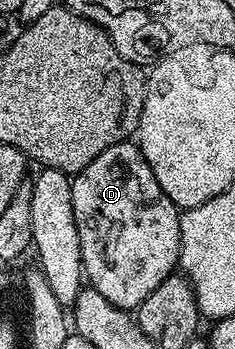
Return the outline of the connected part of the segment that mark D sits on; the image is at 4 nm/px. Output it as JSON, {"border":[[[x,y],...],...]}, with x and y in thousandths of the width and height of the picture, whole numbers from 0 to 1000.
{"border":[[[532,404],[502,415],[468,415],[366,484],[349,484],[306,513],[306,596],[315,633],[332,645],[332,691],[357,788],[370,808],[451,862],[489,880],[574,885],[706,805],[715,788],[753,774],[766,751],[766,619],[770,607],[689,553],[689,530],[655,507],[613,441],[574,407]]]}

